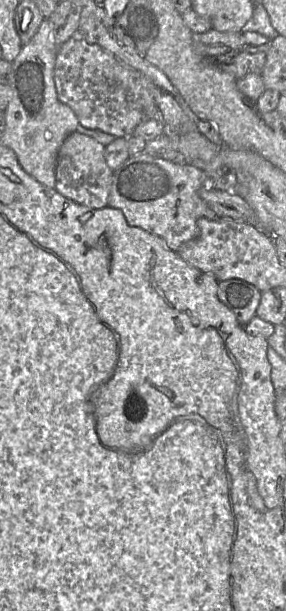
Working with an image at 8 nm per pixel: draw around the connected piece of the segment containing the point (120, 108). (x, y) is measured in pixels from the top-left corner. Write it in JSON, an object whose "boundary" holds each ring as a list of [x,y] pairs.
{"boundary":[[[78,30],[57,50],[54,82],[58,100],[69,106],[87,129],[128,138],[141,122],[158,116],[146,77],[101,46],[89,44]]]}

